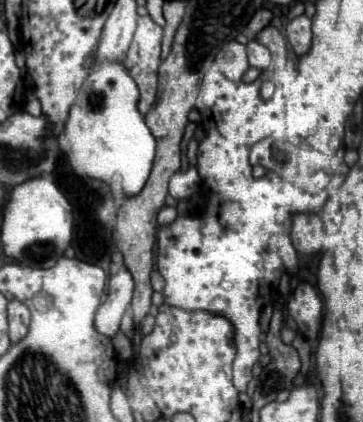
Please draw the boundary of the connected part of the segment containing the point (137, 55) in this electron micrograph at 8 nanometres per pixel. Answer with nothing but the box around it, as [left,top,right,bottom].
[124,16,162,116]

